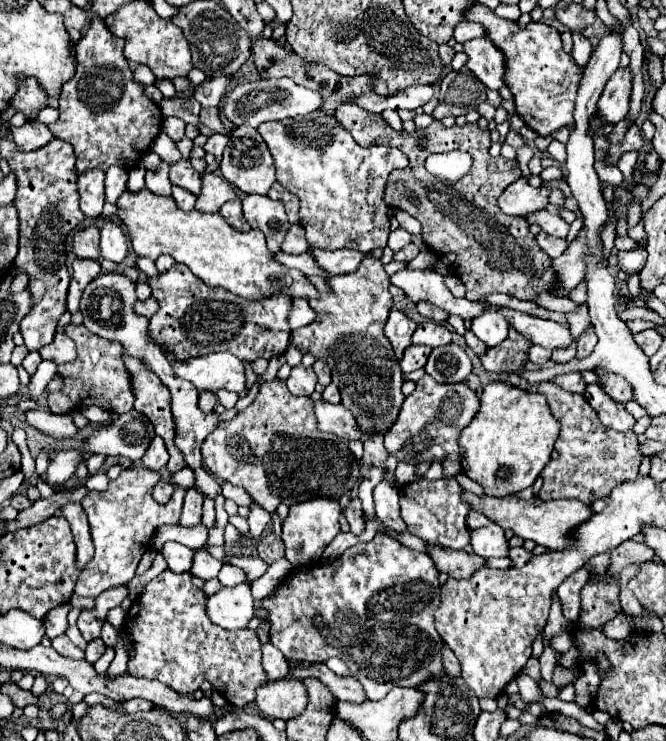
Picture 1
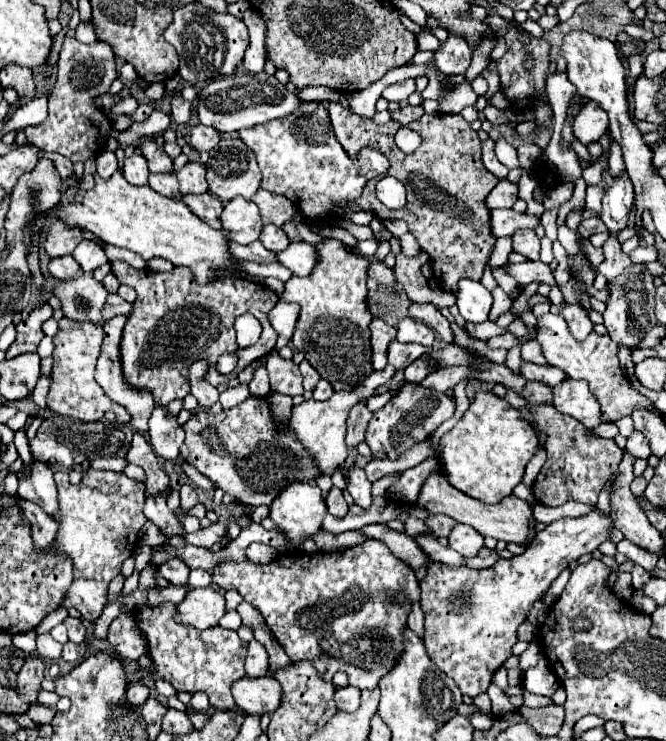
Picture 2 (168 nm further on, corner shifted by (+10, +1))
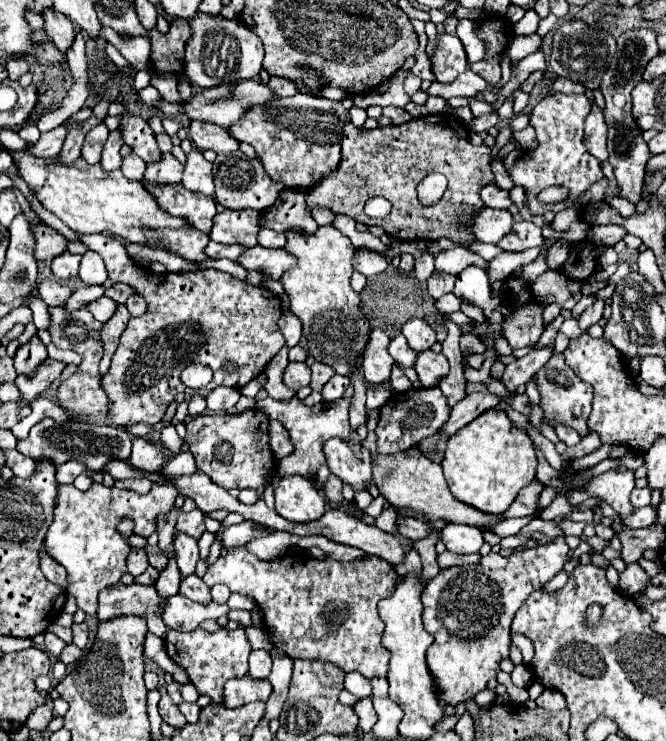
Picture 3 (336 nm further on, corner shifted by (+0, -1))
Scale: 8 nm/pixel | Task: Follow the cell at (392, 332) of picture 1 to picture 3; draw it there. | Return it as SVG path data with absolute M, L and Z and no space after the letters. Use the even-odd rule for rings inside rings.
M374 328L370 332L368 344L364 348L364 358L362 358L362 372L364 372L364 380L368 384L380 384L390 378L394 360L386 350L388 342L390 342L390 338L384 330Z

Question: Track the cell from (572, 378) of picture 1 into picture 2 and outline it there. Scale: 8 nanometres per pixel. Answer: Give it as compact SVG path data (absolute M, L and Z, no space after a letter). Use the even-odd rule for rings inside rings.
M528 382L524 386L524 396L530 400L530 404L552 402L552 388L544 386L542 382Z

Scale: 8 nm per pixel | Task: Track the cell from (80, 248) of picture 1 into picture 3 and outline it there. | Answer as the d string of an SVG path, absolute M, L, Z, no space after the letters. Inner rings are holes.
M42 224L30 230L32 236L36 238L36 246L34 246L34 258L36 260L52 260L58 254L66 252L66 238L62 234L58 234L54 228Z

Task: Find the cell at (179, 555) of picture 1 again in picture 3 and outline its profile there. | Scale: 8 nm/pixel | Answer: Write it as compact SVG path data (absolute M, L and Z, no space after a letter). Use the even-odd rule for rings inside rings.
M196 574L188 576L182 584L180 584L180 594L188 596L190 600L194 602L200 602L200 604L210 604L210 588L202 582L202 578L198 578Z

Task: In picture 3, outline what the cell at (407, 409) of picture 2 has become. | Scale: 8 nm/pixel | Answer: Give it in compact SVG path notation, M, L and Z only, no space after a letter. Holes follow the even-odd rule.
M438 386L398 392L380 408L380 420L376 426L378 450L382 454L396 454L400 450L408 450L416 442L436 434L446 424L448 418L450 418L450 406L446 404L446 396Z

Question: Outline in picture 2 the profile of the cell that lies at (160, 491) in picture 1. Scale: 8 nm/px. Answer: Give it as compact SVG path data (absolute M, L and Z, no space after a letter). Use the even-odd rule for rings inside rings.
M160 492L154 496L146 498L146 506L144 506L144 514L148 520L152 520L168 538L170 536L184 536L184 528L180 526L178 518L174 516L174 512L166 506L166 498L168 492Z

